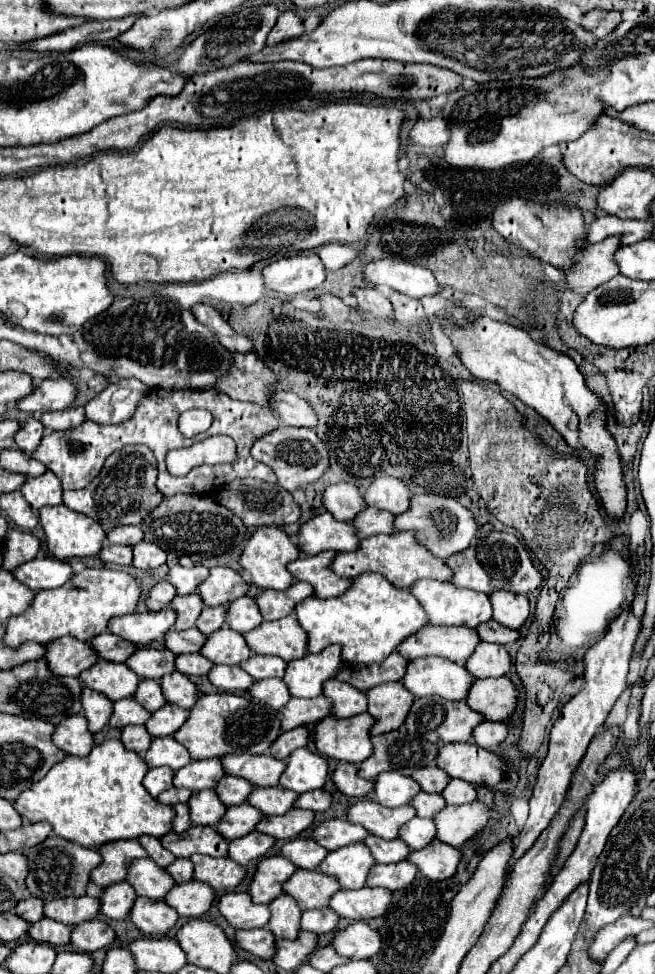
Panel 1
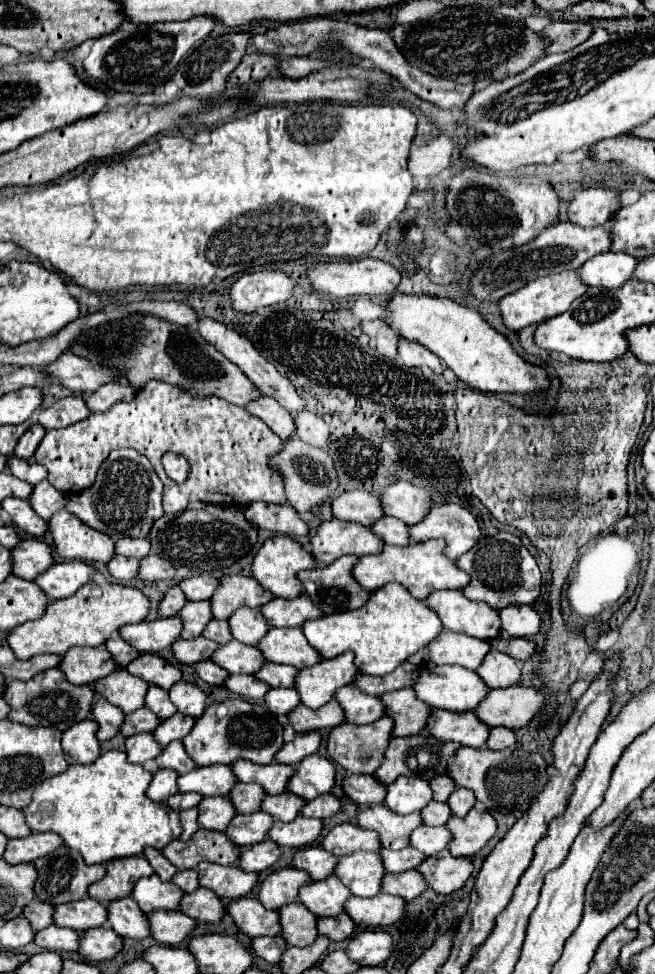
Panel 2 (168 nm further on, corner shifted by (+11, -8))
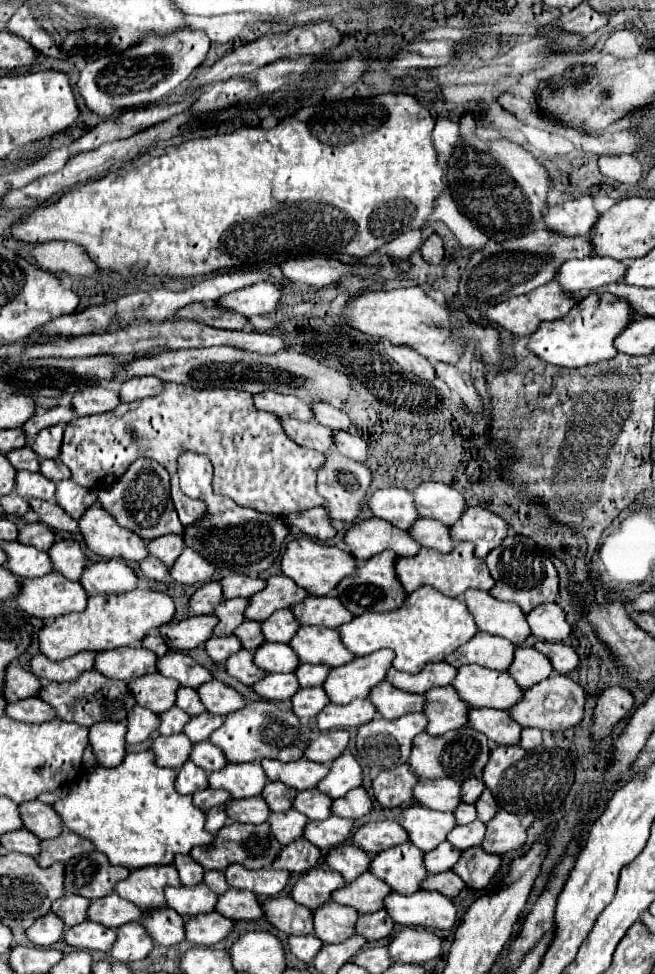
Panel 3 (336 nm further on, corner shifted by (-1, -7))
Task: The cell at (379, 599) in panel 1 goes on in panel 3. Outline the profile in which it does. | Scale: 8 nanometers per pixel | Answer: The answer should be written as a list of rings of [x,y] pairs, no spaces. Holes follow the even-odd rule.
[[[420,587],[418,591],[410,593],[404,607],[398,611],[374,613],[366,611],[354,621],[338,627],[344,645],[356,655],[370,655],[378,649],[392,649],[396,653],[394,667],[406,673],[420,673],[428,663],[444,661],[446,655],[456,651],[460,645],[468,643],[476,633],[478,627],[474,623],[472,613],[468,611],[462,599],[446,597],[432,587]]]

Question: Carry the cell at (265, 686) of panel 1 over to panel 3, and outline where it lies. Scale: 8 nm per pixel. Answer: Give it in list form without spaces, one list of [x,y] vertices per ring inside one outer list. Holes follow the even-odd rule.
[[[306,687],[300,689],[298,695],[294,695],[292,709],[298,717],[316,717],[328,703],[330,697],[322,687]]]

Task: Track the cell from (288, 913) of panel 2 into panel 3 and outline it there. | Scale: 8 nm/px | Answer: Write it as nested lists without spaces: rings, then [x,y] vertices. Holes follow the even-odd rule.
[[[324,903],[314,911],[316,937],[324,943],[342,943],[356,935],[358,911],[352,907],[344,907],[340,903]]]

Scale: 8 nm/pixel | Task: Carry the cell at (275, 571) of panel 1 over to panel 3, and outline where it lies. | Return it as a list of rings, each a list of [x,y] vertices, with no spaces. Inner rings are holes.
[[[302,537],[292,539],[284,551],[282,557],[282,573],[290,579],[294,579],[300,587],[306,587],[310,595],[328,595],[332,589],[338,587],[338,583],[344,577],[350,577],[358,569],[358,559],[350,555],[348,551],[342,551],[338,547],[318,545],[316,541]]]

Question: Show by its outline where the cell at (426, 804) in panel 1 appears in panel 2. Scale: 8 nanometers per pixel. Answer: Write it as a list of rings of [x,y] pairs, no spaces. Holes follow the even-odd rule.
[[[430,802],[426,808],[420,810],[420,818],[424,826],[444,826],[450,816],[452,812],[444,802]]]

